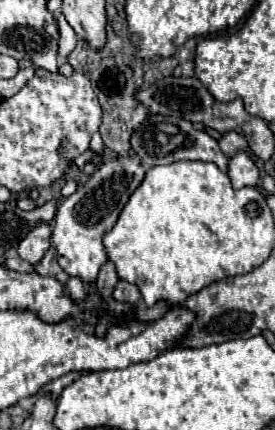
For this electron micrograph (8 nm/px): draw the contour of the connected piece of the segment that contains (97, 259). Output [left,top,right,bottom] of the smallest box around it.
[52,155,148,283]

